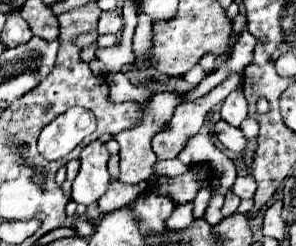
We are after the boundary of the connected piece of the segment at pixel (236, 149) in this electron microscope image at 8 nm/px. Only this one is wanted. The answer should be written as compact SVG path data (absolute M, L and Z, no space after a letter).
M219 119L215 125L213 125L213 131L217 135L217 139L233 153L243 153L247 141L243 137L243 133L237 129L237 127L231 127L229 123L225 123L223 119Z

